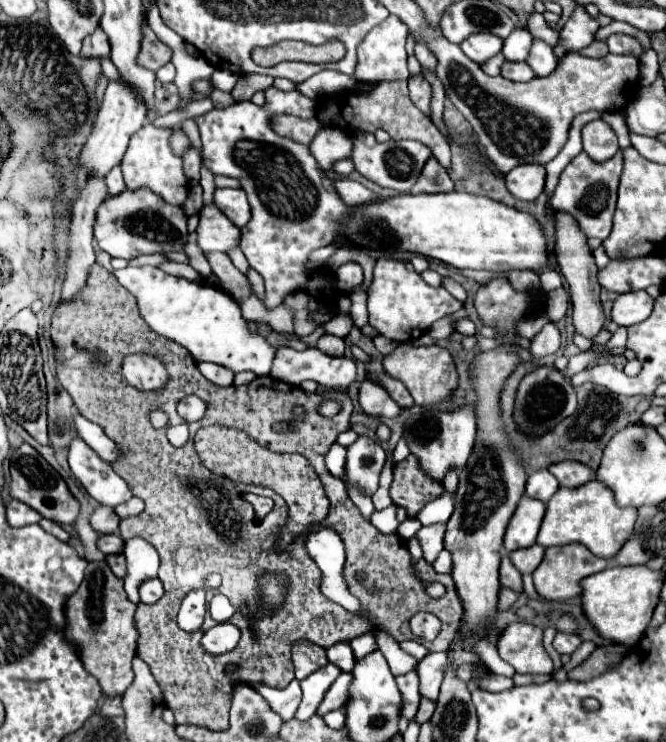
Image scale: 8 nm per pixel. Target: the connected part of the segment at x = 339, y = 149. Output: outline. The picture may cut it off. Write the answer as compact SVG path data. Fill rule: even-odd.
M324 126L310 144L312 156L318 160L322 170L332 170L332 164L352 154L352 136L346 136L342 128Z

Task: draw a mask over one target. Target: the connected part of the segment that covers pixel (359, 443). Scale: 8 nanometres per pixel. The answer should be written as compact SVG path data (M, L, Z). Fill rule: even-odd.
M360 436L352 446L348 446L346 474L348 480L360 486L366 494L374 494L378 488L378 478L386 462L386 452L382 446L366 436Z

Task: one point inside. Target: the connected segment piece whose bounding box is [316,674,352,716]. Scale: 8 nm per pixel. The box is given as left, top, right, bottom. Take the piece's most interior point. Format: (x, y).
(335, 698)

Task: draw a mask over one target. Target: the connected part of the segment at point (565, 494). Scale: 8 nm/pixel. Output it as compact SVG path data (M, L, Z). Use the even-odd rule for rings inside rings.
M592 480L578 488L560 488L548 502L546 516L538 532L538 544L544 544L548 548L578 542L584 544L592 554L610 560L630 538L636 518L636 508L620 508L614 500L614 492L610 492L610 488L606 488L606 484L598 480Z

